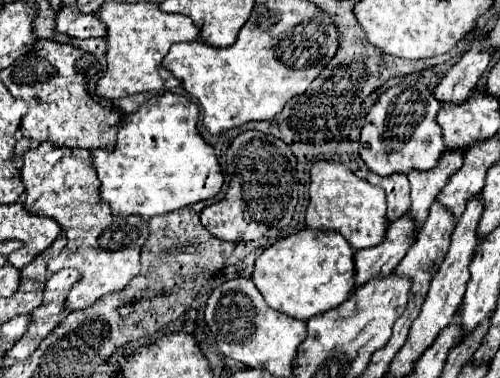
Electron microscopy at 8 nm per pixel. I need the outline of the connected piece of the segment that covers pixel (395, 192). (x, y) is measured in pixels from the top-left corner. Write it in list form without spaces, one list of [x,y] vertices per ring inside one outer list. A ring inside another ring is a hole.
[[[368,173],[368,183],[378,185],[386,191],[388,197],[388,219],[394,221],[400,215],[404,215],[410,209],[410,183],[404,173],[392,173],[386,177],[380,177],[376,173]]]

